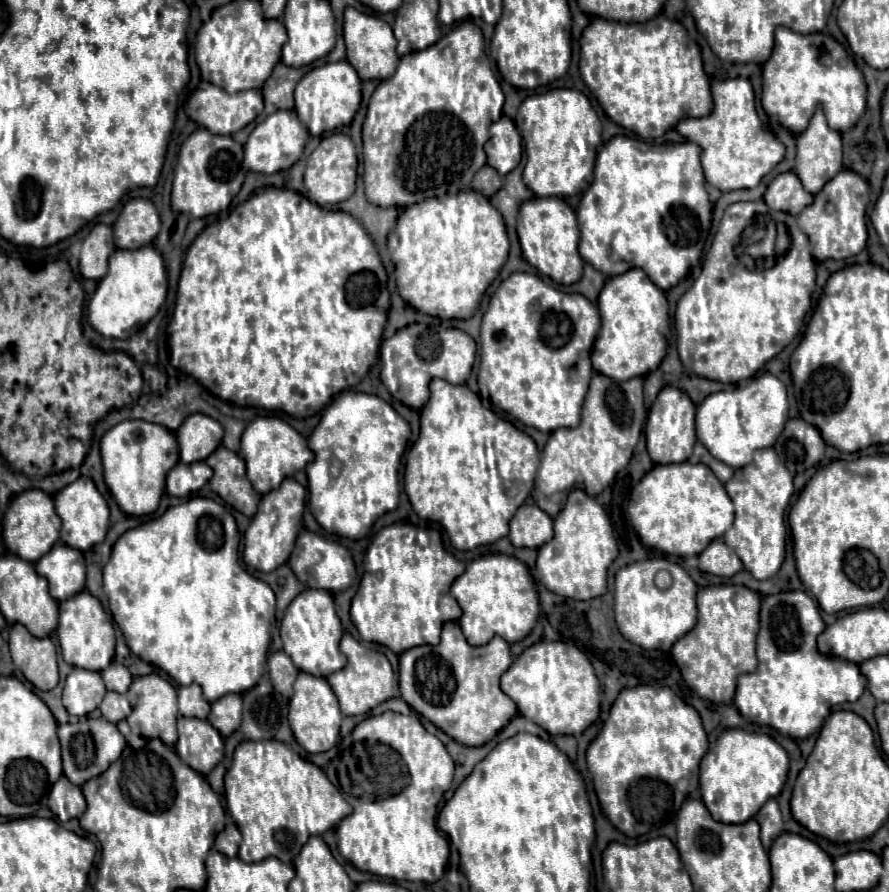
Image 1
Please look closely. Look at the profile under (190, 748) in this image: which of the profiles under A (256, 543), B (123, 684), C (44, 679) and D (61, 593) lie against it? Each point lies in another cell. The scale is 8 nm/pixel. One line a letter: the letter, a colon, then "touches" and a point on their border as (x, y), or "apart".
A: apart
B: apart
C: apart
D: apart

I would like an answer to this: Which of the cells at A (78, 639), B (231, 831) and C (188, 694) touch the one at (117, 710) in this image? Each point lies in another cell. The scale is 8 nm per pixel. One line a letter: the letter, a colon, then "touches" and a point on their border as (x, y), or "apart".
A: apart
B: apart
C: apart

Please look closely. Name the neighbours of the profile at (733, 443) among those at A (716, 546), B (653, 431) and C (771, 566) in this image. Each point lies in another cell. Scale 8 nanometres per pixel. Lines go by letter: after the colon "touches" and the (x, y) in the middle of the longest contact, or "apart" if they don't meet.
A: apart
B: touches (695, 422)
C: touches (753, 456)

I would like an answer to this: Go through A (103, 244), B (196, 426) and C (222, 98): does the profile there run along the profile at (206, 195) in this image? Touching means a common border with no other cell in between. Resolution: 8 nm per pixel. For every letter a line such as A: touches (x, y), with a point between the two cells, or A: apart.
A: apart
B: apart
C: touches (214, 132)

